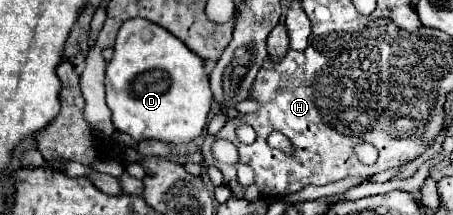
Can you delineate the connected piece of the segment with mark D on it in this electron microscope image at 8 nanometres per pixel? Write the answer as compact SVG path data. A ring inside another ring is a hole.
M131 18L123 22L119 28L115 46L115 54L107 64L105 70L105 80L107 80L107 104L113 112L111 122L119 132L129 134L131 138L147 140L155 138L167 144L187 144L193 142L197 136L201 136L205 124L207 124L207 114L211 110L213 94L209 88L209 78L205 74L203 58L195 56L179 38L171 36L165 28L145 20L144 18ZM141 30L150 30L152 38L149 41L141 40L139 34Z

